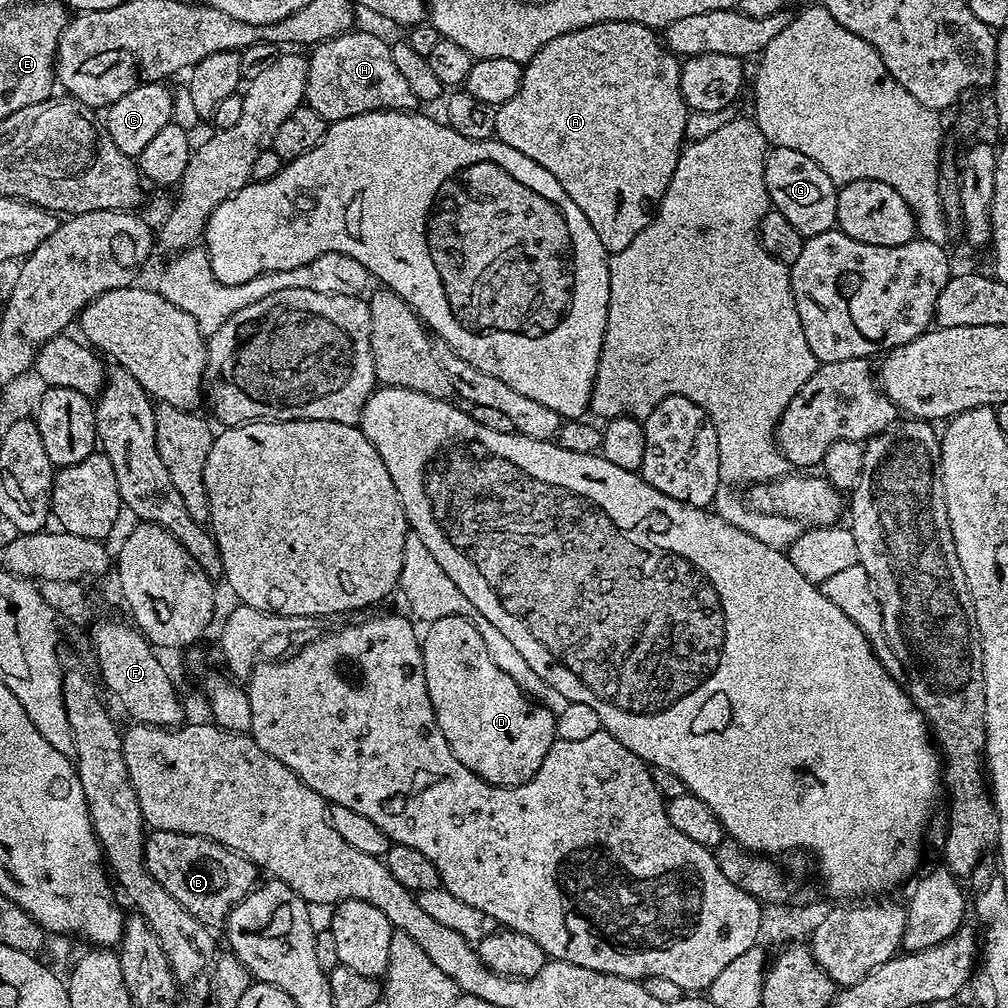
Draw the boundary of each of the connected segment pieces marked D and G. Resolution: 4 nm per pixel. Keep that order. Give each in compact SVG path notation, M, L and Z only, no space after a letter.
M447 616L446 618L438 618L437 620L431 621L431 623L427 625L427 628L428 633L423 633L422 636L426 690L430 694L430 706L434 710L434 718L444 733L450 750L452 752L464 752L464 760L488 760L488 752L528 752L528 760L536 760L536 752L548 752L549 743L556 739L555 715L548 708L529 699L525 692L516 685L514 678L510 678L510 674L506 674L502 670L498 670L498 666L494 666L494 662L482 642L482 636L480 631L476 629L475 623L467 620L465 616Z
M773 147L764 158L764 181L771 207L786 217L786 222L798 230L798 234L805 238L817 236L823 232L830 232L836 228L836 194L837 185L832 183L832 179L806 154L798 154L798 150L786 150L785 148Z

